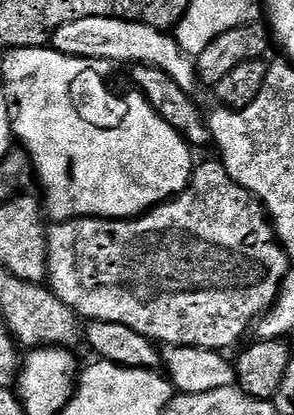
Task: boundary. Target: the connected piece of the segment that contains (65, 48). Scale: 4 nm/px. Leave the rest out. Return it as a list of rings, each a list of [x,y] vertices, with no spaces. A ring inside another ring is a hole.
[[[85,16],[79,20],[68,22],[55,30],[52,37],[52,46],[60,54],[84,58],[85,60],[104,60],[107,62],[119,60],[120,63],[127,64],[127,66],[136,64],[156,66],[160,70],[164,70],[164,74],[172,74],[172,78],[176,78],[177,84],[179,84],[185,92],[193,93],[195,91],[194,87],[199,87],[200,84],[195,61],[179,46],[177,39],[175,39],[169,31],[153,28],[147,24],[141,24],[140,22],[117,20],[114,16]]]

